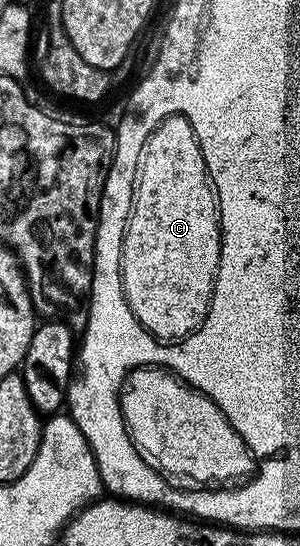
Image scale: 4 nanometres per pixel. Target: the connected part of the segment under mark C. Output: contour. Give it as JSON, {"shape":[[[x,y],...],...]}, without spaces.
{"shape":[[[210,186],[205,191],[137,191],[133,195],[133,211],[129,215],[129,223],[125,226],[125,240],[121,254],[121,284],[127,301],[127,309],[137,313],[153,331],[159,335],[181,335],[187,329],[194,331],[205,320],[207,309],[213,296],[213,279],[217,275],[217,266],[221,256],[221,217],[217,213],[217,197]]]}

